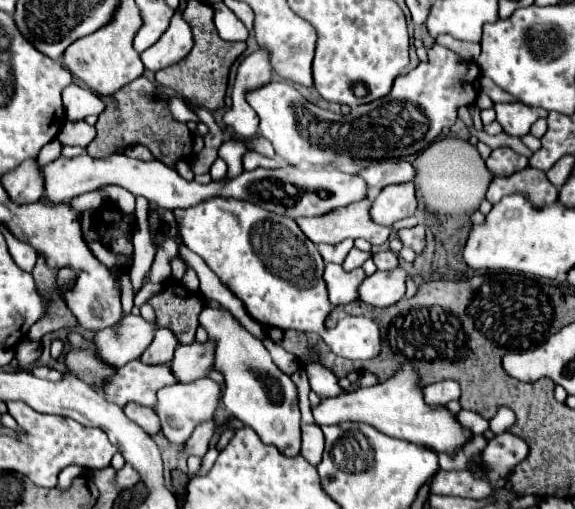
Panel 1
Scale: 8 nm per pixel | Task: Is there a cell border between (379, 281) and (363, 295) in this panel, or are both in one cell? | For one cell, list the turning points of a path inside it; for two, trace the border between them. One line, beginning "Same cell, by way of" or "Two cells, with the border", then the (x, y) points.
Same cell, by way of (375, 291)

